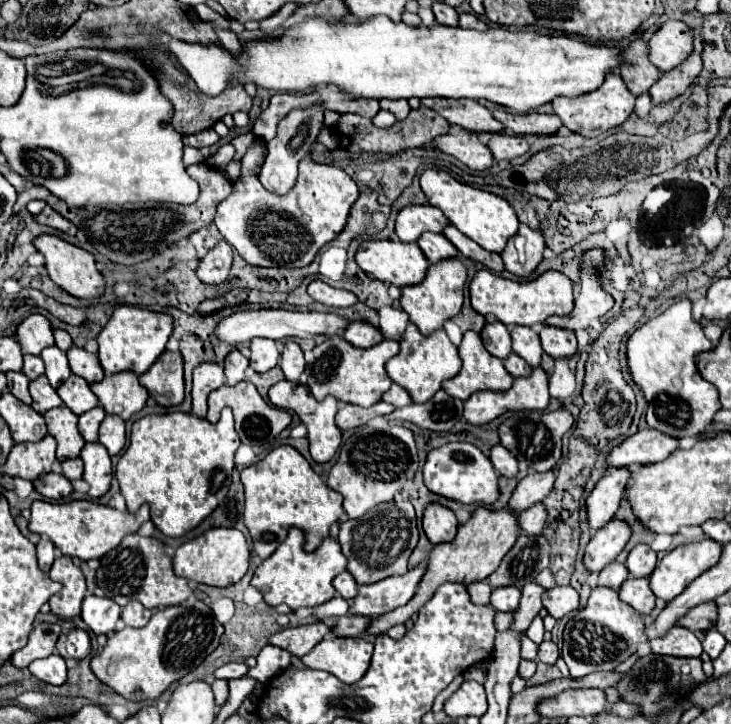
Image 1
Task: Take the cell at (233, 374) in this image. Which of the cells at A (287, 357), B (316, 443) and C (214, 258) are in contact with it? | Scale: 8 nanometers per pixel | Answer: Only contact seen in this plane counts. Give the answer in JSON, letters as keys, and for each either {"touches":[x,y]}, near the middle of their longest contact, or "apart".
{"A":"apart","B":"apart","C":"apart"}

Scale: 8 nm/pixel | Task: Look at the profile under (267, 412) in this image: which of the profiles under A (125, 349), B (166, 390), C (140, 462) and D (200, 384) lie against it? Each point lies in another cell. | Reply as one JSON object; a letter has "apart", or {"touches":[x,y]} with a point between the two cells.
{"A":"apart","B":"apart","C":{"touches":[233,420]},"D":{"touches":[208,396]}}

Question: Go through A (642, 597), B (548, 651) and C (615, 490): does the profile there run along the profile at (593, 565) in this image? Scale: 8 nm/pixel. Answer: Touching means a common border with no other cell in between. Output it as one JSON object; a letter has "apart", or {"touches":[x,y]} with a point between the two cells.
{"A":"apart","B":"apart","C":{"touches":[603,523]}}

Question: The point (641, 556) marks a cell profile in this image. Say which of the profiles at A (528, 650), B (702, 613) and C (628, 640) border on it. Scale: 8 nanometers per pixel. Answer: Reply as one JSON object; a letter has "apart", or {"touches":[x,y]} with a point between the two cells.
{"A":"apart","B":"apart","C":"apart"}

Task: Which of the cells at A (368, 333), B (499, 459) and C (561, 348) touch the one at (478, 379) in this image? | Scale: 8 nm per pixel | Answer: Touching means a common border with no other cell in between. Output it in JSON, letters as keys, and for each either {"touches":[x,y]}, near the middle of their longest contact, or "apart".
{"A":"apart","B":"apart","C":"apart"}

